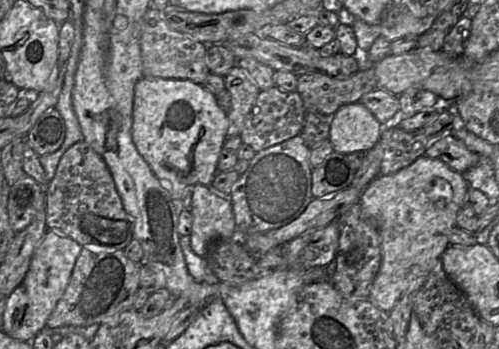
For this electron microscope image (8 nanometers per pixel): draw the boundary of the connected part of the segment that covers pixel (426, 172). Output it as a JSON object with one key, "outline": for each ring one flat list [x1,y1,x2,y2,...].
{"outline":[[422,156,394,174,376,177,362,191,359,200,362,213,377,228,381,242,380,267,368,298,375,306,389,313,402,296,414,295,422,287,431,269,450,245,448,236,456,225,458,212,464,207,469,187,462,173,452,170,442,161]]}

